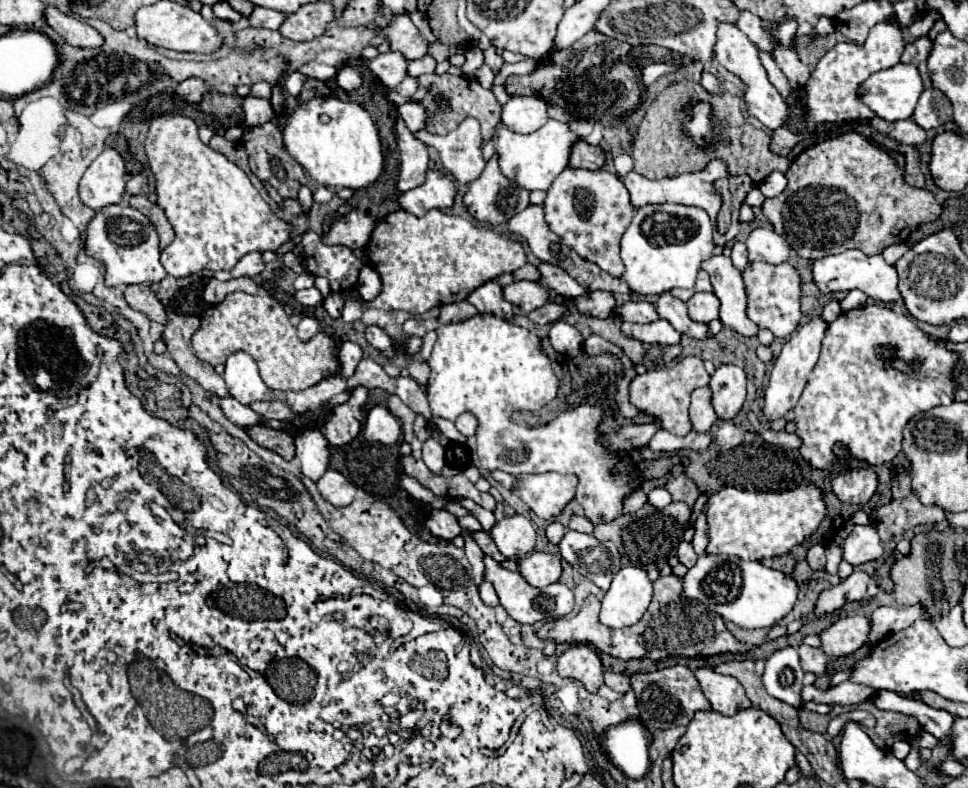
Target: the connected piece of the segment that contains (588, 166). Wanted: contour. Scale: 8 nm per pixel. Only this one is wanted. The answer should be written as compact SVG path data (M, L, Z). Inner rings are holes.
M578 142L574 146L574 154L570 158L570 168L584 168L584 170L600 170L606 164L606 154L600 146L590 146L586 142Z

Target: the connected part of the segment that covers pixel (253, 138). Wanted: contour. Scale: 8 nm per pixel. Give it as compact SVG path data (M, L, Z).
M266 122L266 124L256 126L256 128L246 128L244 136L242 136L242 144L246 146L246 152L250 156L252 172L260 180L266 180L270 186L274 186L282 198L296 198L298 188L306 182L306 176L302 172L302 166L284 148L282 130L272 122Z

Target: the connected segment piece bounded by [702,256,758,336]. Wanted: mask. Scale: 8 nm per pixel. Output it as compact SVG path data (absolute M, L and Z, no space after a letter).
M712 256L702 262L702 270L710 274L714 294L720 300L720 320L742 336L758 334L758 326L746 316L746 292L740 270L728 256Z

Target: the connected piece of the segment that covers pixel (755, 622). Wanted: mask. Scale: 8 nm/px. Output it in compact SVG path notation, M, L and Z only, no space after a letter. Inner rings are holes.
M728 554L700 556L682 578L682 584L686 598L710 606L724 620L732 620L745 629L770 627L772 622L778 622L792 610L798 594L798 586L790 576L774 568L766 568L760 562L746 562Z

